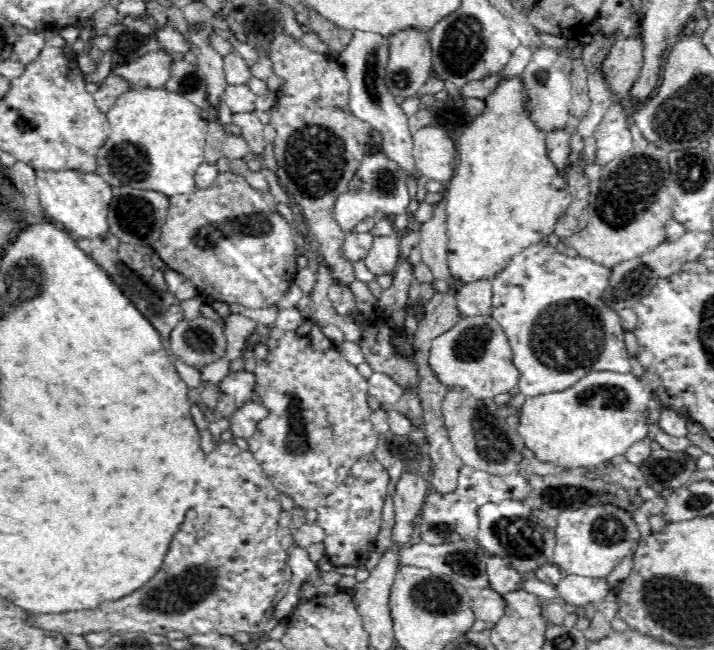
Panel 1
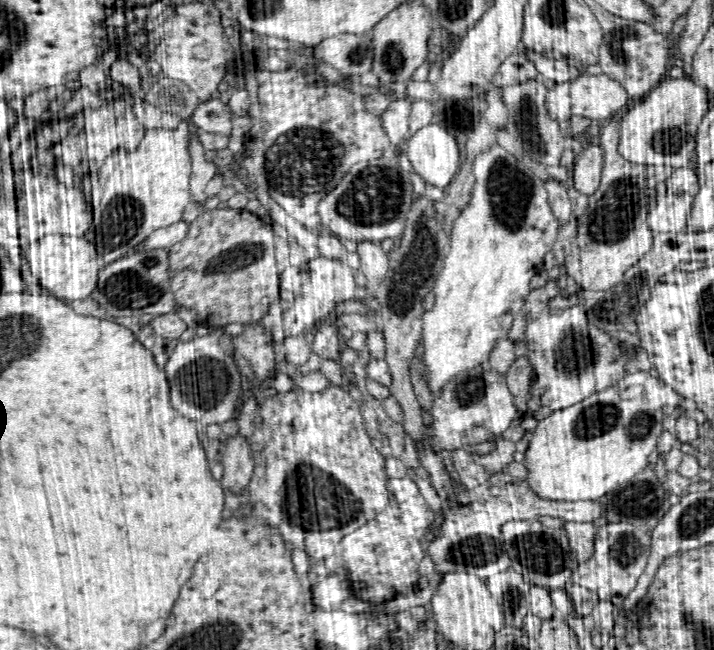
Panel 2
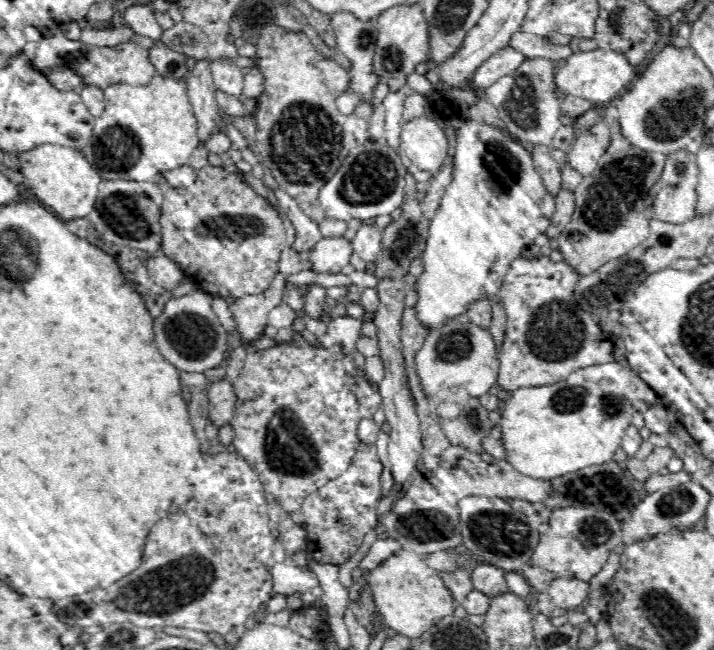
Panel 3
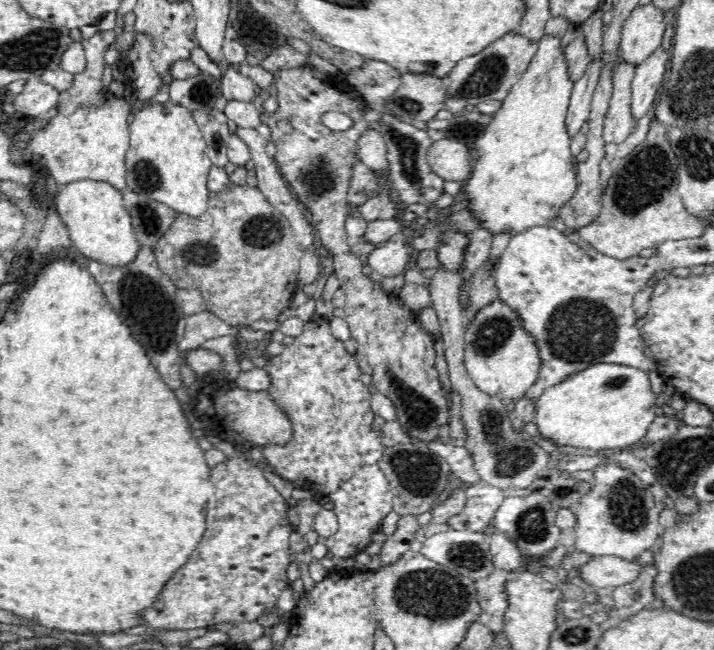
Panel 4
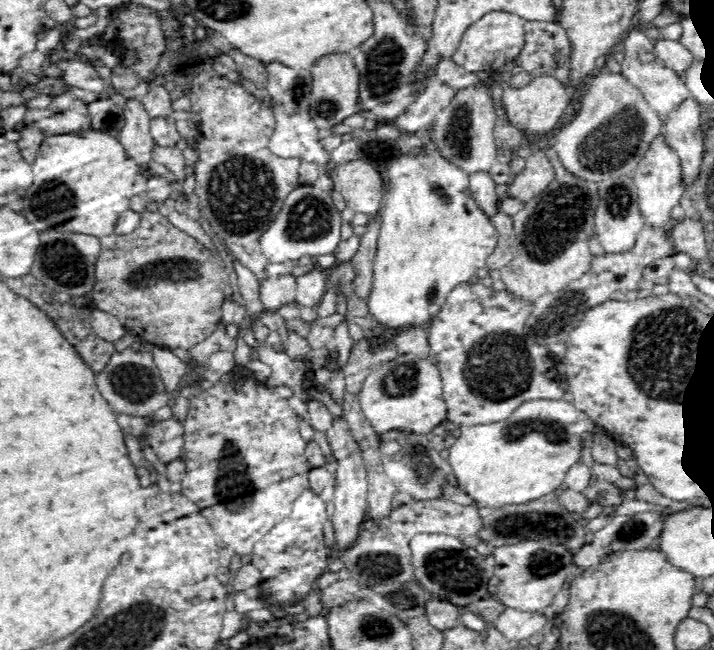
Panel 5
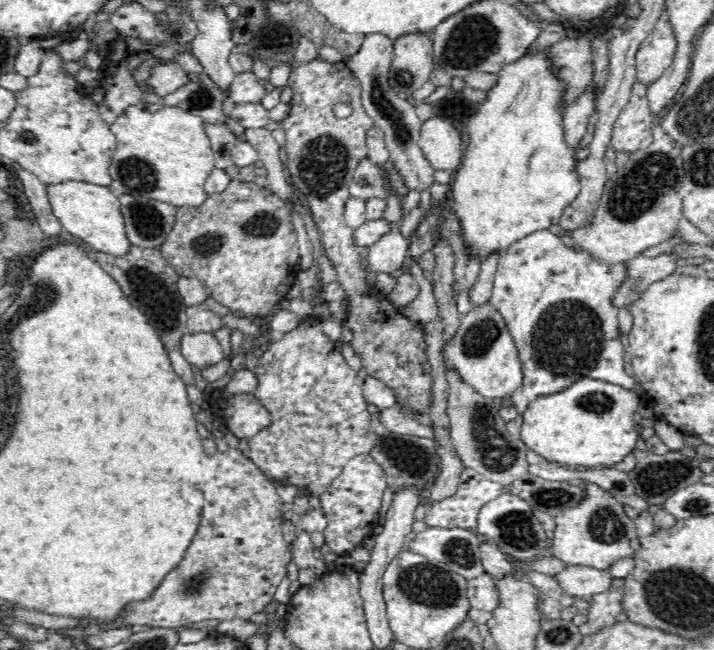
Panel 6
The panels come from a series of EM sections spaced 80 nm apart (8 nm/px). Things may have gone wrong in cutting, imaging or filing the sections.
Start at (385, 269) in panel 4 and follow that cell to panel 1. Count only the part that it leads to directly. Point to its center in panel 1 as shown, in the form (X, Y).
(383, 256)

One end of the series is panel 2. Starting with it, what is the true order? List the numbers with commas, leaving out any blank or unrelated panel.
2, 3, 5, 1, 6, 4

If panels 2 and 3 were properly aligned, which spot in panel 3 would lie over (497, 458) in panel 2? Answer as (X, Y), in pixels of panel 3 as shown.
(461, 421)

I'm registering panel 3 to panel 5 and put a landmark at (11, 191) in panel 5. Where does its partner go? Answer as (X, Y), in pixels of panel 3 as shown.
(80, 142)

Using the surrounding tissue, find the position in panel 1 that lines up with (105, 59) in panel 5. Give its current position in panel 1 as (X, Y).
(178, 13)

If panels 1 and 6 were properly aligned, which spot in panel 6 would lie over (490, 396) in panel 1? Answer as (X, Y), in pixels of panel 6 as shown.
(486, 396)

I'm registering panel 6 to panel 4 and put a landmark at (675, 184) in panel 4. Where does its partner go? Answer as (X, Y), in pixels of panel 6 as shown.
(682, 189)

